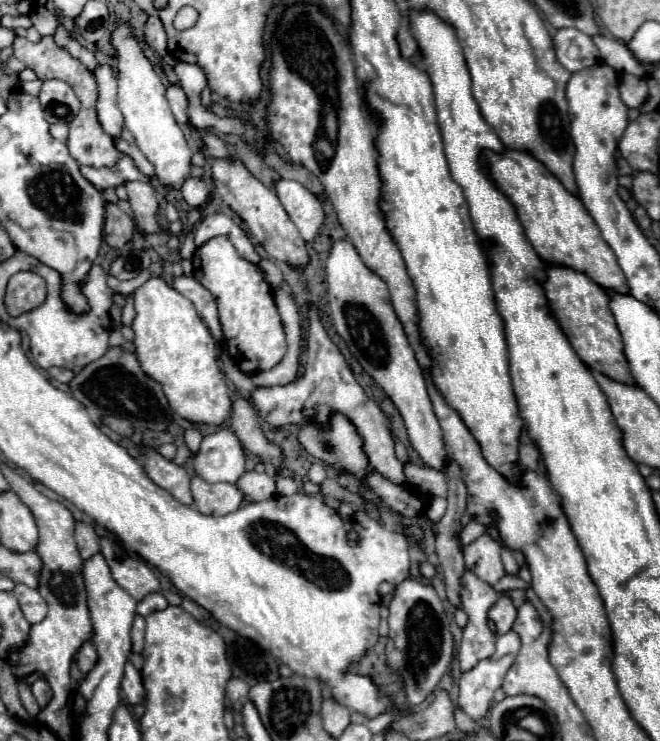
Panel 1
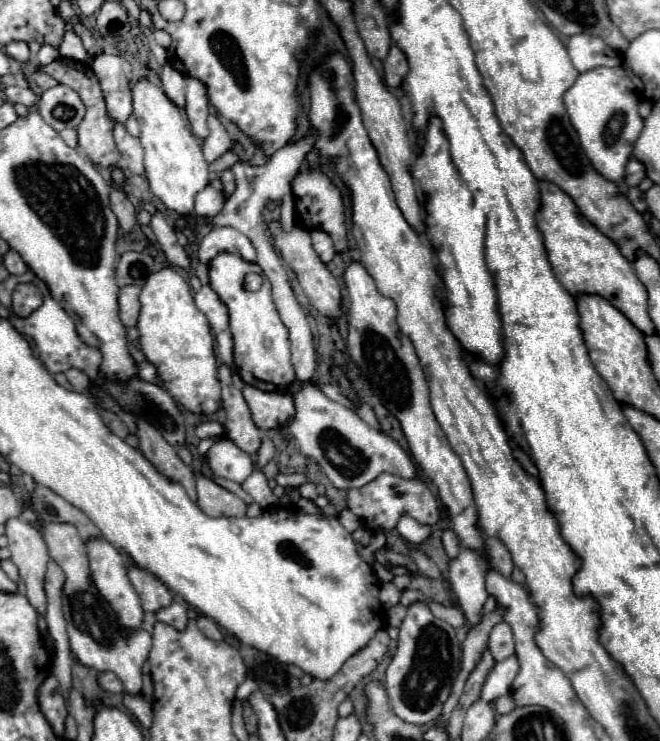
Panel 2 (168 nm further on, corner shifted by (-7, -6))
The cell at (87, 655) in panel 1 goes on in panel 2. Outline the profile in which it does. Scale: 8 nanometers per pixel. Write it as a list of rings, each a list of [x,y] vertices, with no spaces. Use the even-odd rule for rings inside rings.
[[[103,671],[103,673],[99,673],[99,675],[97,675],[97,683],[99,683],[105,691],[109,691],[109,693],[123,693],[123,685],[121,685],[121,681],[119,681],[117,675],[111,673],[111,671]]]

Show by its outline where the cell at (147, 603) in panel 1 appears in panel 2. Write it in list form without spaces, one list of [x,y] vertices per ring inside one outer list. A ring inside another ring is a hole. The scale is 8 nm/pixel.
[[[171,603],[169,607],[159,609],[155,615],[157,615],[157,621],[169,623],[179,631],[185,629],[185,625],[187,625],[187,607],[181,603]]]

